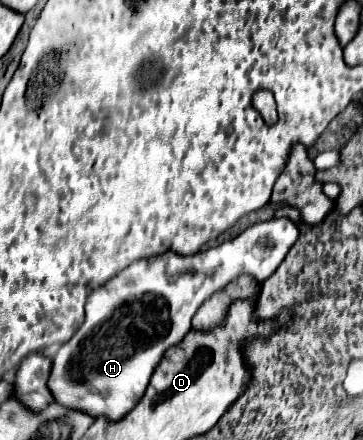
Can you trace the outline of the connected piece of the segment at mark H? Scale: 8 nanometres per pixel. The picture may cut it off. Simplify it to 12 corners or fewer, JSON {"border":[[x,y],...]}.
{"border":[[271,218],[133,262],[55,354],[53,402],[109,422],[221,280],[267,280],[299,228]]}

